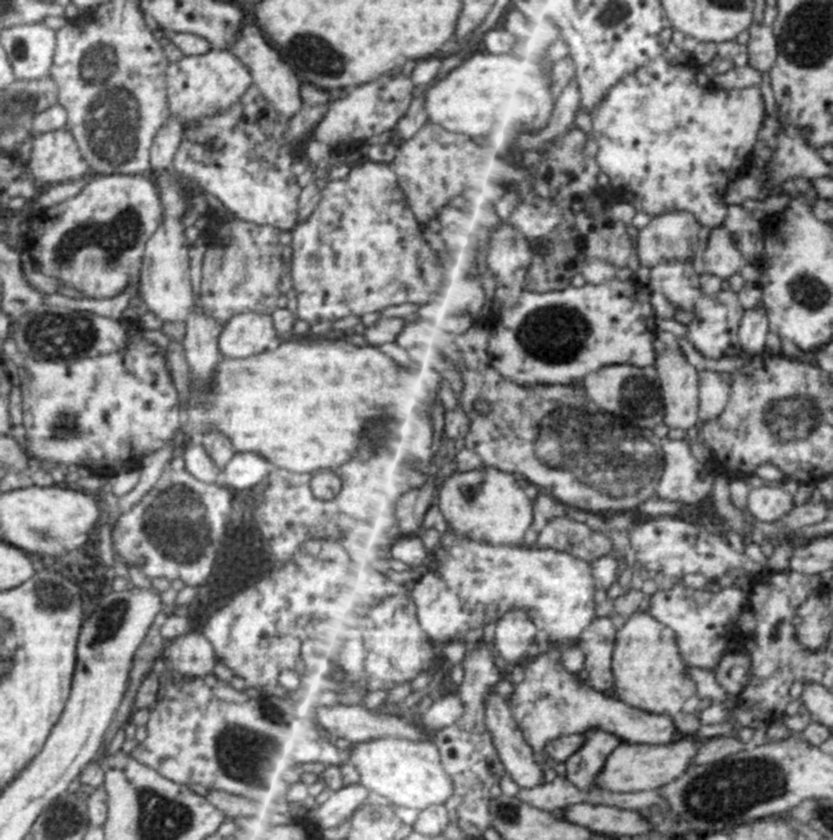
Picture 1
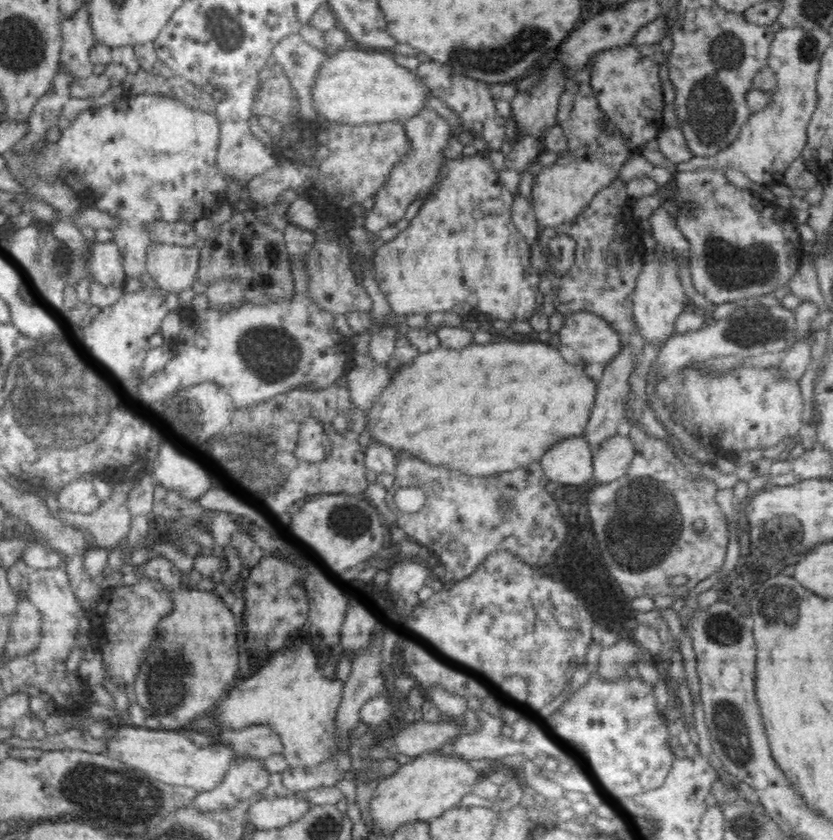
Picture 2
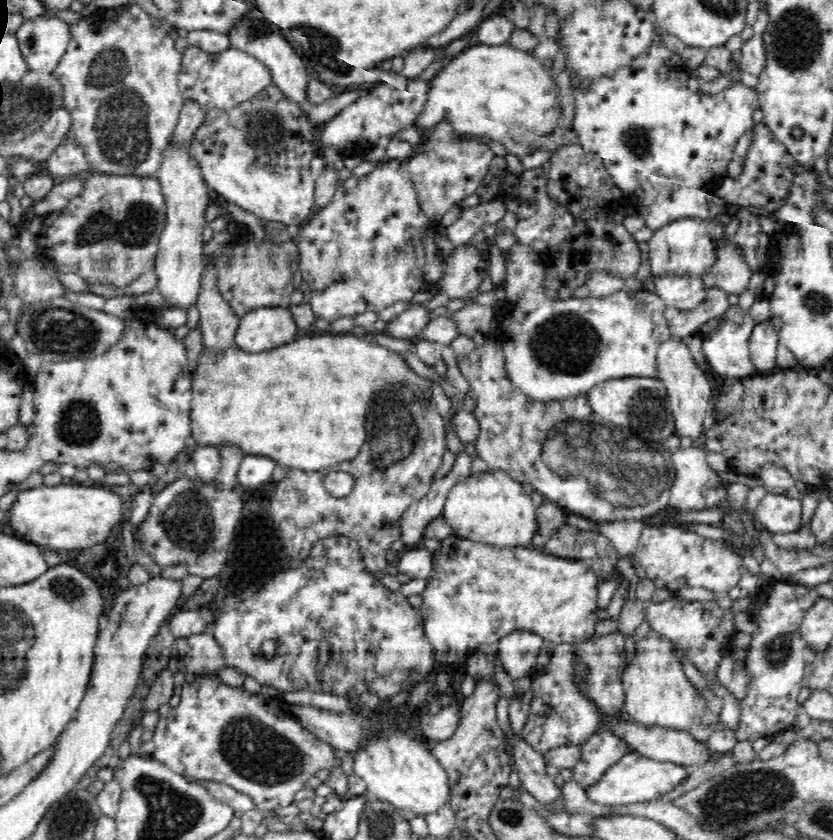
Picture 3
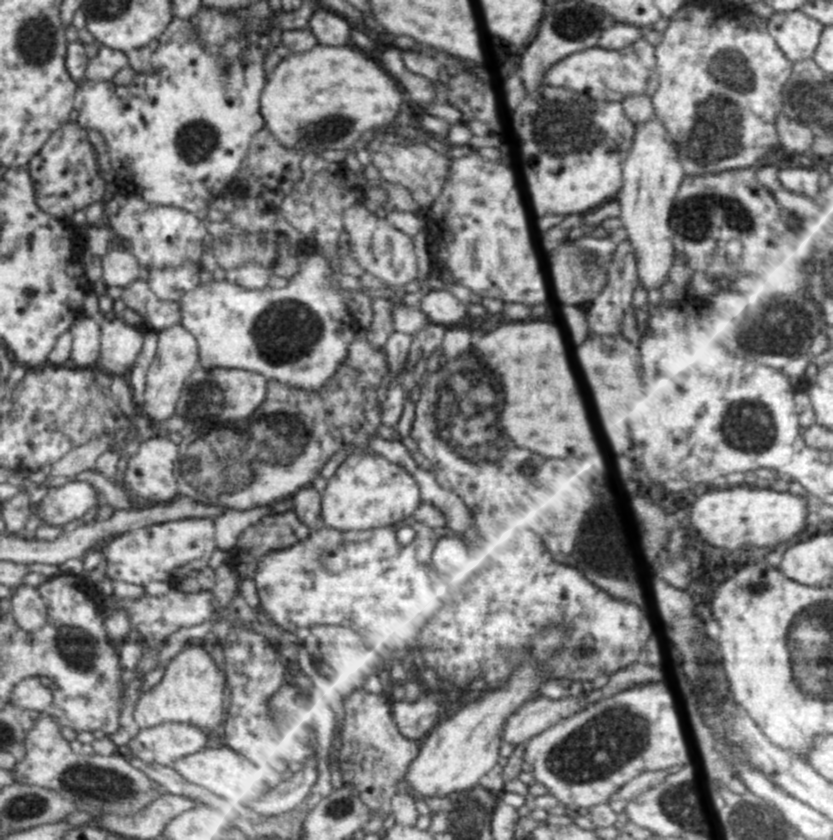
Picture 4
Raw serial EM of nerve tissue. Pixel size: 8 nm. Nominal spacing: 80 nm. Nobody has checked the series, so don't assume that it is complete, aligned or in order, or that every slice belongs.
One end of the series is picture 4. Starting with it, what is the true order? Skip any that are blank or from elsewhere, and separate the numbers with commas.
4, 3, 1, 2

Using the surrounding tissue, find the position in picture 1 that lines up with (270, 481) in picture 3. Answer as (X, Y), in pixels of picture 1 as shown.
(258, 484)

